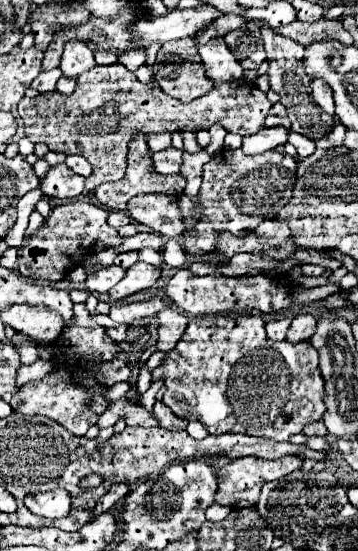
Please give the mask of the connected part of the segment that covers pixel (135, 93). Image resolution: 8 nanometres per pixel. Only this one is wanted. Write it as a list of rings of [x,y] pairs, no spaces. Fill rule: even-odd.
[[[96,65],[86,75],[80,75],[76,81],[76,89],[72,95],[60,95],[56,91],[38,95],[36,99],[24,97],[18,105],[18,115],[24,121],[26,137],[32,143],[46,143],[52,151],[60,151],[66,155],[82,155],[92,165],[92,175],[86,179],[86,191],[92,191],[94,187],[116,181],[126,171],[126,149],[128,141],[136,135],[150,135],[150,133],[174,133],[174,131],[200,131],[210,129],[214,123],[220,123],[226,131],[238,133],[242,137],[254,135],[260,129],[264,129],[264,119],[270,111],[272,103],[266,99],[266,95],[250,81],[236,79],[226,83],[214,83],[212,91],[200,99],[194,99],[192,103],[182,103],[170,95],[166,95],[156,85],[144,85],[140,83],[124,65]]]

